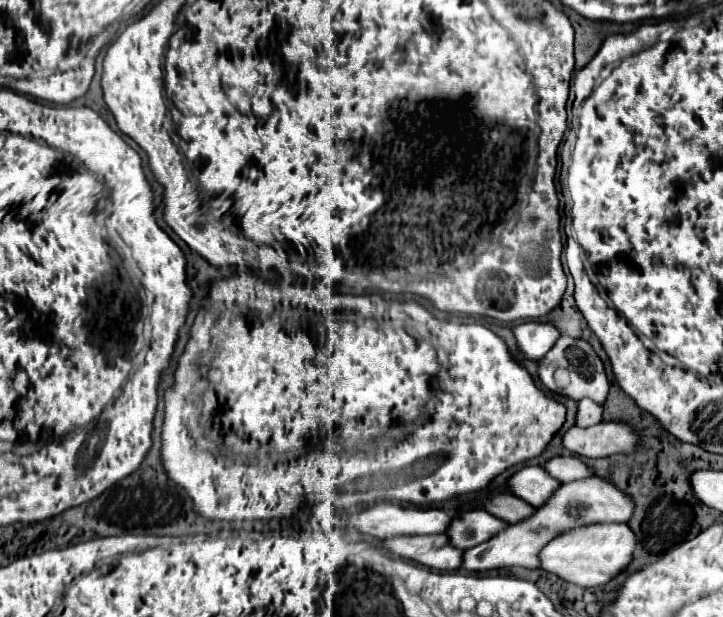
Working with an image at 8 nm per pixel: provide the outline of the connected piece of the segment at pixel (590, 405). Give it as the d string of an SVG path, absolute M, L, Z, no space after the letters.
M583 398L579 402L579 412L577 412L577 426L593 426L593 424L599 424L603 418L601 418L601 406L603 404L597 404L589 398Z

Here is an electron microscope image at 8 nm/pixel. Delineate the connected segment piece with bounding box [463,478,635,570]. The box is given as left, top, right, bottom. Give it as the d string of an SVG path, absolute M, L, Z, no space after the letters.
M587 478L561 484L561 488L527 520L511 524L507 530L499 532L491 540L465 550L463 568L465 570L491 570L491 568L507 568L507 566L523 566L523 568L541 568L539 554L541 550L565 530L587 526L593 522L623 522L627 524L635 514L635 500L625 490L617 488L613 482L603 478Z

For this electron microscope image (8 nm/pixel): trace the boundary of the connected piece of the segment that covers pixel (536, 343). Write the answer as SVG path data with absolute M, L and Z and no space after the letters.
M525 322L515 328L519 350L533 360L545 356L553 348L559 336L561 332L549 322Z

